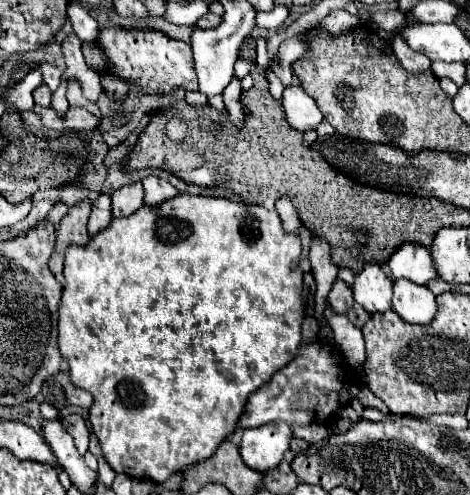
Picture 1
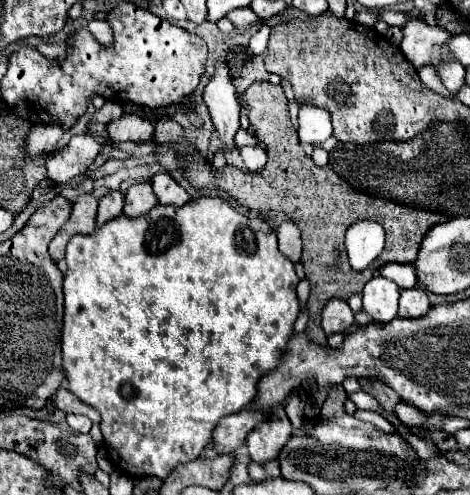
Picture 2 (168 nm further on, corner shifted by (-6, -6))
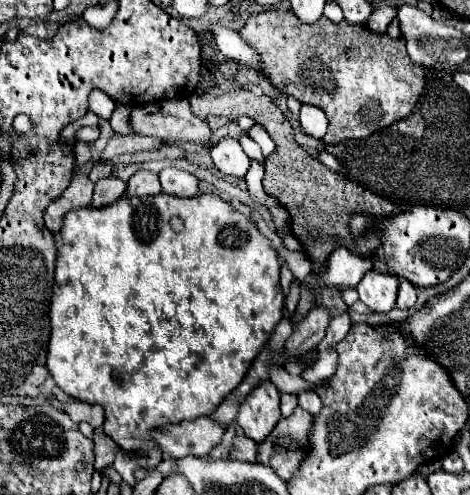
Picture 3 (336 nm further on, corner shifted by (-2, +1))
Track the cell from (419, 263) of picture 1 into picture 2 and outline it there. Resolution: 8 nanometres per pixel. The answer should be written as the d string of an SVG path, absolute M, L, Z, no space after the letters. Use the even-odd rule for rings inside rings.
M389 263L381 269L381 275L395 281L399 285L399 289L411 289L411 287L419 285L415 267L411 263Z

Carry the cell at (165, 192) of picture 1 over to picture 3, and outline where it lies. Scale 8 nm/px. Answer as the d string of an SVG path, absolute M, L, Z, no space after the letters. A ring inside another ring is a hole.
M163 168L159 178L165 194L177 198L193 198L199 194L199 180L189 172L183 172L179 168Z

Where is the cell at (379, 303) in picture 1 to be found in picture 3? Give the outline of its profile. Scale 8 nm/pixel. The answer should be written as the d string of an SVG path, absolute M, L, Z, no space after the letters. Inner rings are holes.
M369 270L357 286L361 302L373 312L389 312L395 308L399 278L395 274L387 276L377 270Z

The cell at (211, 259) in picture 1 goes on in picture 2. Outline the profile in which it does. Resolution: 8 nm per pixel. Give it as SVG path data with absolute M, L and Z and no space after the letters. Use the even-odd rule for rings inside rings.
M199 197L199 199L193 199L181 207L173 207L173 205L155 205L147 215L143 215L143 219L129 219L125 215L119 215L115 217L113 221L105 223L103 227L95 229L93 235L75 235L75 239L69 241L67 245L67 255L65 255L65 261L67 261L67 273L65 273L65 281L63 281L63 293L65 293L65 317L63 317L63 339L61 339L61 345L63 345L63 369L65 369L65 375L67 375L67 381L69 381L69 391L75 393L83 403L95 407L99 413L101 413L101 433L103 433L103 439L105 439L105 447L109 451L109 457L111 461L125 473L129 475L131 479L141 479L141 477L161 477L165 479L179 463L187 463L187 461L193 461L195 457L199 457L203 453L203 449L207 445L211 445L211 431L215 429L215 423L219 423L221 417L227 417L235 411L241 411L243 407L251 405L255 401L255 395L257 395L257 383L263 375L267 375L269 371L273 371L275 367L279 367L283 355L285 355L285 347L289 343L289 339L293 337L293 325L295 325L295 319L297 319L297 313L299 313L299 299L297 299L297 283L299 283L299 277L295 273L295 265L291 259L287 259L279 249L277 249L277 229L271 227L267 221L259 219L259 217L247 217L239 211L235 211L227 201L219 199L219 197Z

